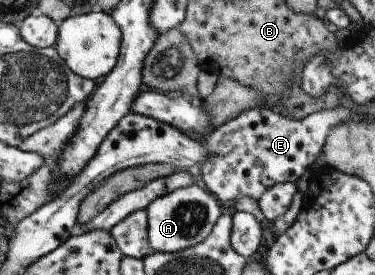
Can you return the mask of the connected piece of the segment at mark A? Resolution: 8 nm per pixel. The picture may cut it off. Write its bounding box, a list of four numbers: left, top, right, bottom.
[146,186,223,253]

